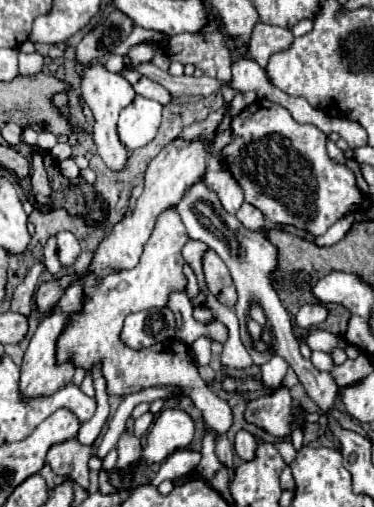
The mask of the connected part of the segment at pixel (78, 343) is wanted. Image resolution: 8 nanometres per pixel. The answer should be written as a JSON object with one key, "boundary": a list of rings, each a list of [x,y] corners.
{"boundary":[[[168,209],[158,217],[154,233],[148,239],[142,259],[134,269],[114,271],[114,273],[108,273],[106,277],[98,277],[96,273],[86,271],[86,273],[64,275],[60,279],[50,279],[38,285],[36,305],[40,315],[50,313],[50,309],[58,305],[66,289],[74,281],[82,281],[86,299],[78,313],[70,313],[70,325],[66,325],[66,329],[60,333],[56,341],[56,363],[72,363],[74,367],[80,367],[86,371],[86,377],[82,381],[82,391],[86,395],[94,395],[92,369],[96,365],[100,365],[100,371],[106,379],[108,395],[138,393],[144,387],[156,387],[156,385],[178,385],[186,389],[190,399],[202,411],[208,427],[212,427],[218,433],[224,433],[226,427],[232,425],[232,409],[224,399],[214,395],[210,387],[202,381],[192,361],[188,345],[184,345],[178,339],[172,339],[172,341],[164,341],[162,345],[132,349],[120,339],[122,323],[128,313],[138,309],[164,307],[172,291],[182,291],[186,287],[186,277],[182,273],[182,265],[184,265],[182,247],[186,241],[188,241],[188,235],[184,231],[182,219],[178,217],[176,209]]]}

